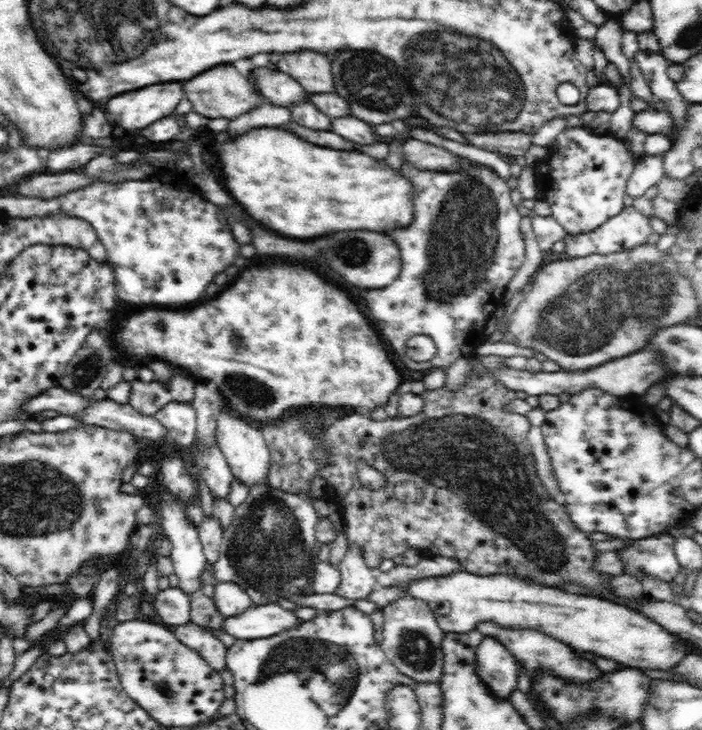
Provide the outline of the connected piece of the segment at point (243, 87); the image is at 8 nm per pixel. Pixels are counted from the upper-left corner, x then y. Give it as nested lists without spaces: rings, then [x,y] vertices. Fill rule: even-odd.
[[[229,64],[213,66],[184,81],[184,92],[192,103],[193,111],[209,119],[222,117],[231,120],[266,102],[264,95],[256,89],[256,85]]]

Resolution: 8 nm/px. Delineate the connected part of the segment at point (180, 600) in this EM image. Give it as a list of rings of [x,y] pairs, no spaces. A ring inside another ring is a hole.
[[[169,587],[152,596],[152,605],[161,622],[180,626],[190,619],[191,597],[180,587]]]

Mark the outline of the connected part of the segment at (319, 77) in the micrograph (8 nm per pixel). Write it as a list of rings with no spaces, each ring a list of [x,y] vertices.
[[[314,49],[282,53],[277,67],[296,79],[308,93],[333,92],[331,63],[326,53]]]

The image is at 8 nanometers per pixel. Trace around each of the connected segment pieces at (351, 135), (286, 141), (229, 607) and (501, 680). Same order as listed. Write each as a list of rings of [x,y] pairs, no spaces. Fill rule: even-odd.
[[[351,114],[343,117],[333,117],[330,123],[331,131],[334,134],[339,134],[344,140],[348,140],[356,146],[366,146],[366,144],[370,145],[378,142],[376,133],[374,133],[374,126],[368,121],[360,120]]]
[[[253,128],[236,140],[228,140],[220,148],[220,164],[228,192],[254,220],[284,236],[310,238],[342,230],[384,232],[388,228],[406,228],[414,220],[414,186],[400,170],[362,152],[332,150],[312,144],[286,128]]]
[[[219,582],[215,586],[213,599],[217,609],[225,618],[242,614],[254,605],[248,593],[232,582]]]
[[[482,636],[475,651],[480,660],[480,676],[492,684],[492,693],[500,692],[500,696],[510,698],[517,689],[519,666],[515,657],[500,643],[496,637]]]

